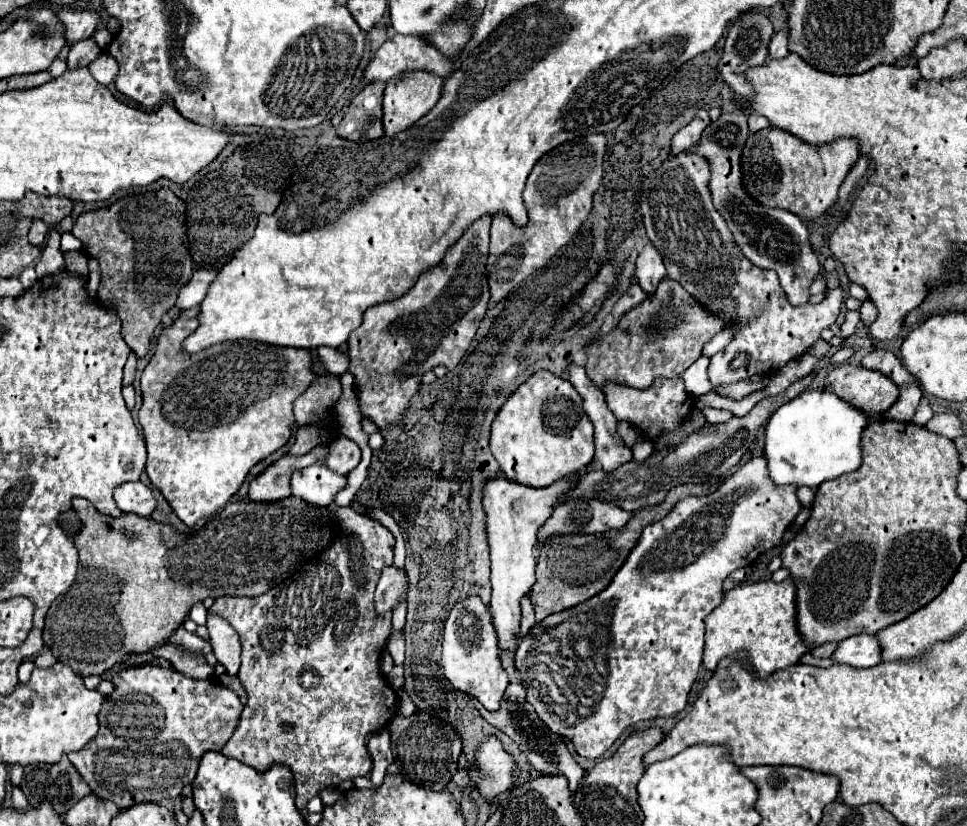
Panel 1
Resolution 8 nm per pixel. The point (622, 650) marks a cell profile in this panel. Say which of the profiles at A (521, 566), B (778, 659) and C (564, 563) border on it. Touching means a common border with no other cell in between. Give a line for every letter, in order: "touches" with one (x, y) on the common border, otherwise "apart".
A: touches (517, 646)
B: touches (704, 627)
C: touches (628, 553)

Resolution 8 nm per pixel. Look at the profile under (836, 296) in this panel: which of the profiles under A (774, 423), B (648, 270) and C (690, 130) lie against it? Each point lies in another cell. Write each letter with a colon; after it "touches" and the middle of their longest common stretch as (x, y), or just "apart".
A: apart
B: touches (662, 257)
C: touches (678, 154)

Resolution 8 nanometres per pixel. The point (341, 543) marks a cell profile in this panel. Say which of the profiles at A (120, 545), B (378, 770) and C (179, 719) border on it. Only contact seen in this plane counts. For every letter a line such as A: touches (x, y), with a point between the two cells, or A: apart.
A: touches (253, 596)
B: touches (368, 749)
C: touches (234, 729)

